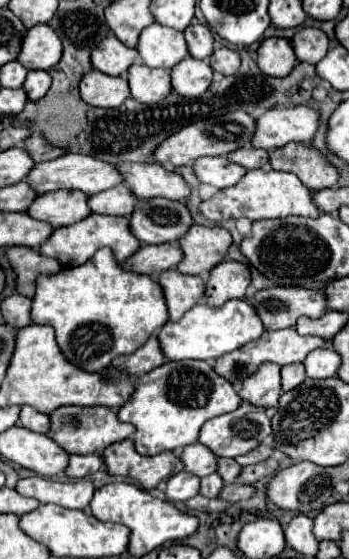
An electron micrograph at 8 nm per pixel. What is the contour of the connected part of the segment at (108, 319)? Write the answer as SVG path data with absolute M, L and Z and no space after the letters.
M100 248L86 264L64 268L58 274L40 276L36 280L36 296L32 298L32 322L50 324L56 330L56 342L64 356L88 370L96 372L108 366L116 356L136 352L150 336L168 320L164 306L164 290L146 274L124 270L112 250Z

